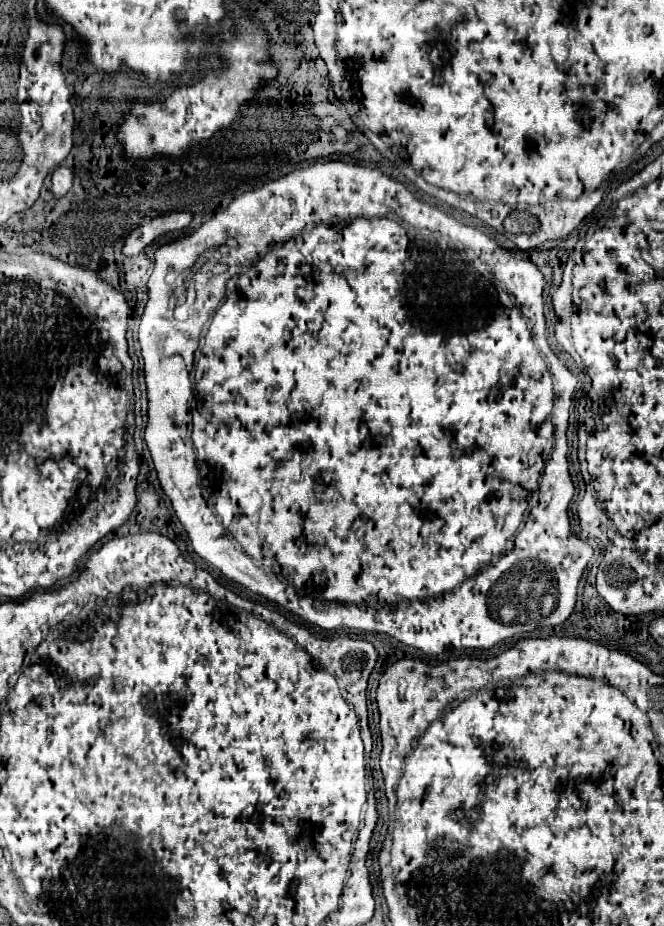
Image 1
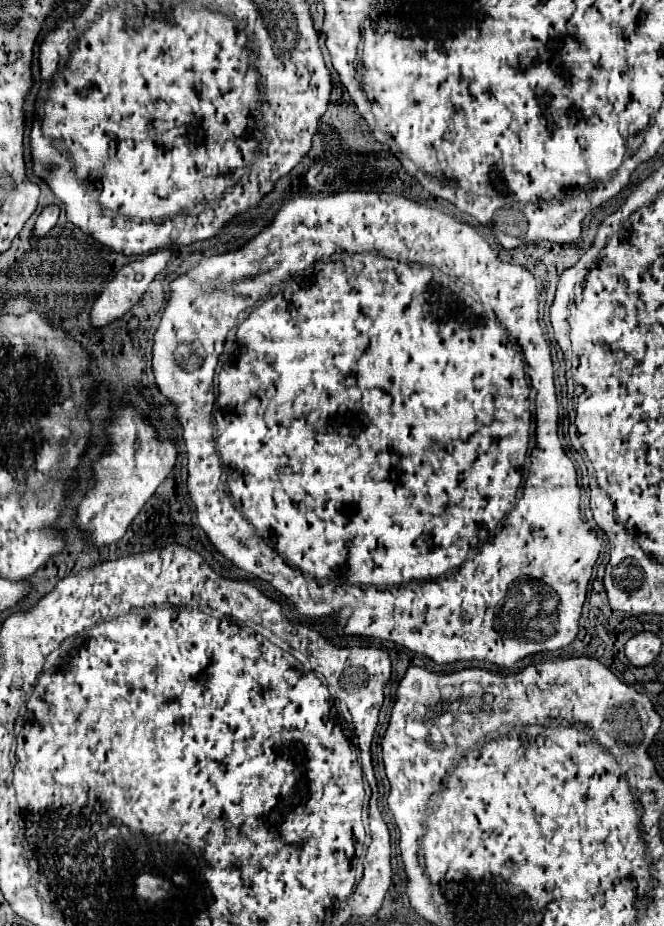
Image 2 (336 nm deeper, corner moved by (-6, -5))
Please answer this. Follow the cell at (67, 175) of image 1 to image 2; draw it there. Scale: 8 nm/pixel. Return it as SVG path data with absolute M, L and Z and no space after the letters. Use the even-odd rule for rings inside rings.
M48 205L48 207L44 207L42 213L38 215L38 221L36 221L36 227L34 227L34 235L36 235L36 237L48 235L48 231L56 225L58 215L60 215L60 207L58 207L58 205Z

